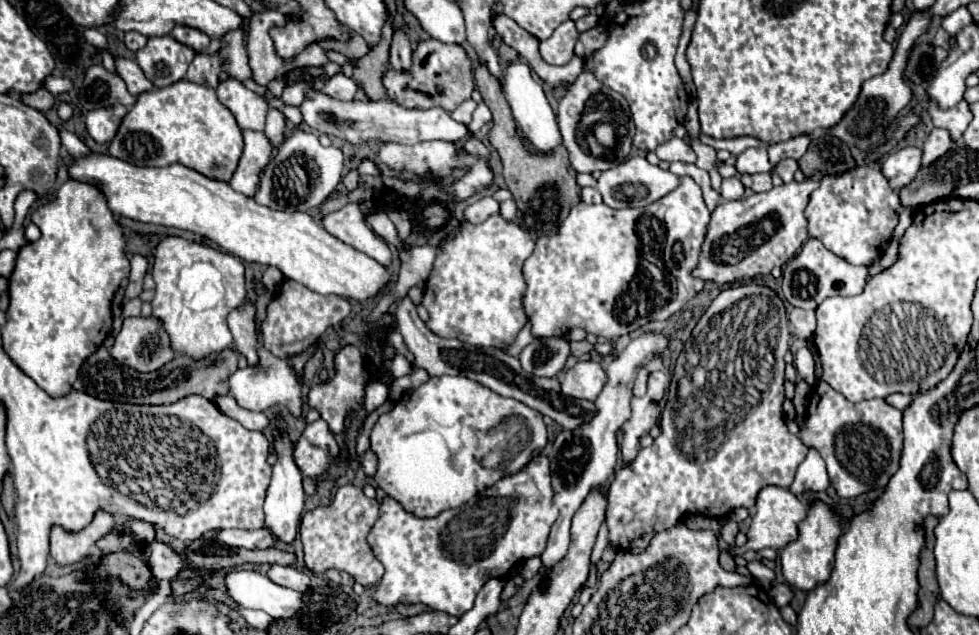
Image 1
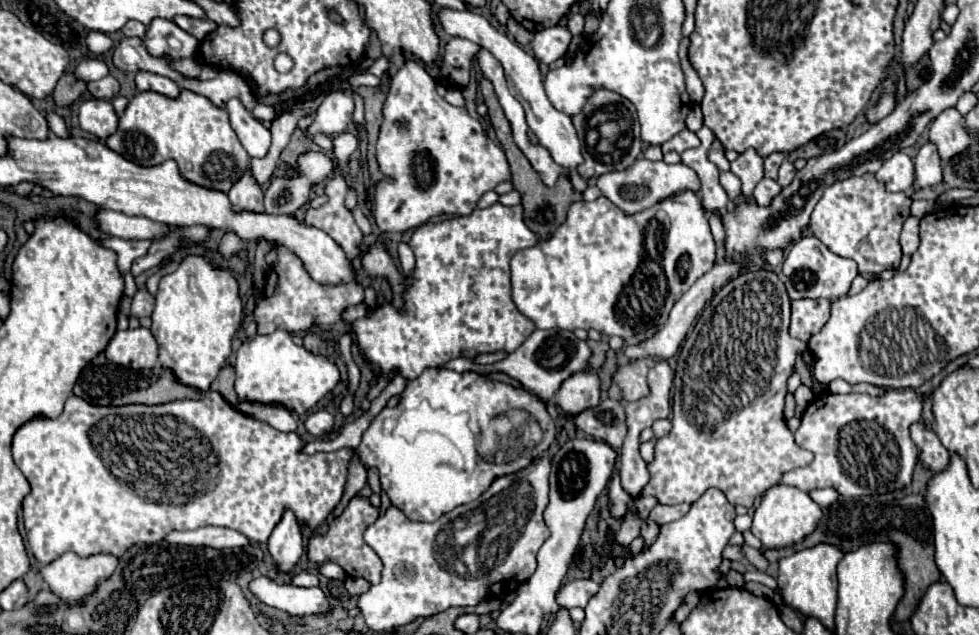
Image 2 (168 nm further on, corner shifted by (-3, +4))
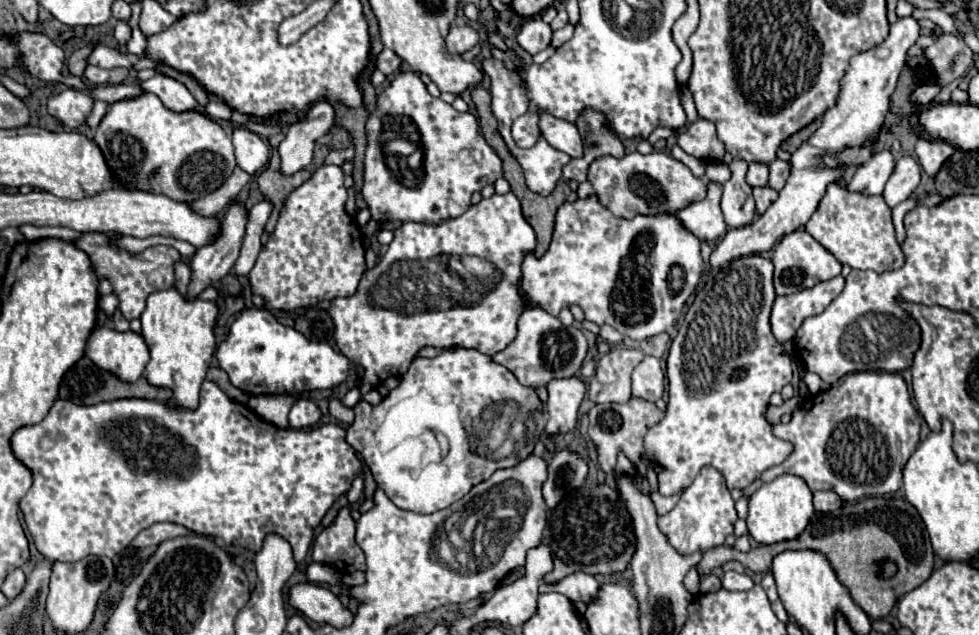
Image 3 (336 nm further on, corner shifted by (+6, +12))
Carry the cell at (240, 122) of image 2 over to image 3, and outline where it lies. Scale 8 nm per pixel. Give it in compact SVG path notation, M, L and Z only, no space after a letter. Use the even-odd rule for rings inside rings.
M245 128L233 130L233 148L237 166L249 176L257 176L269 162L269 146L257 134Z

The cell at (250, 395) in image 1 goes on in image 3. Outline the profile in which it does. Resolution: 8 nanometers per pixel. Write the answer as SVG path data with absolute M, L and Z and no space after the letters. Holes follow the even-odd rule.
M245 308L239 314L239 318L231 324L227 340L217 346L215 356L219 368L229 374L231 384L247 394L303 394L309 390L335 388L347 380L349 372L349 360L343 354L335 352L331 344L307 340L301 332L279 324L275 316L263 308Z

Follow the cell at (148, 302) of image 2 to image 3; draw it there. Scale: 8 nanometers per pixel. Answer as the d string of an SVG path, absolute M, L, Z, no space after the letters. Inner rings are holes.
M85 232L79 238L73 240L73 244L83 250L93 266L93 272L97 280L109 280L113 286L113 294L119 298L119 312L123 314L125 320L139 318L141 312L145 310L145 300L151 292L157 290L167 290L175 282L175 264L185 262L183 256L173 248L173 246L149 246L147 250L139 254L131 254L125 248L117 246L115 240L121 238L119 232ZM161 276L161 284L155 284L155 280Z

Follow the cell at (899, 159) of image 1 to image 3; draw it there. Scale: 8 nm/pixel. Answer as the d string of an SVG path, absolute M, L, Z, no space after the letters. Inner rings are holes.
M889 150L875 152L867 164L857 168L857 172L853 174L853 178L847 184L847 190L861 192L865 196L881 194L885 182L889 180L889 176L893 172L893 164L895 164L895 160Z

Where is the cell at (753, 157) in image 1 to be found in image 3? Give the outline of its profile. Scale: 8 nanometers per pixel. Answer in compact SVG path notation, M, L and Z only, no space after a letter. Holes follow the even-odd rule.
M733 160L729 168L733 176L721 186L721 210L729 228L741 228L755 220L755 200L751 196L751 188L745 184L747 164L743 160Z

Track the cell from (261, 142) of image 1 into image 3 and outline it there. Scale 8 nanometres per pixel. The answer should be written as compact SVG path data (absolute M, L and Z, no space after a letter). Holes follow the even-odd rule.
M231 206L225 214L225 228L221 228L221 236L217 236L217 244L209 244L199 248L191 266L191 282L187 290L187 298L195 300L207 286L225 278L241 250L241 240L245 236L247 212L239 206Z

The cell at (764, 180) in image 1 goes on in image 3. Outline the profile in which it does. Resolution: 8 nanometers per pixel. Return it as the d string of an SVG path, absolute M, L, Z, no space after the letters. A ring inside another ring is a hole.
M769 186L753 188L753 198L755 198L755 204L757 204L757 214L763 214L777 200L777 192Z

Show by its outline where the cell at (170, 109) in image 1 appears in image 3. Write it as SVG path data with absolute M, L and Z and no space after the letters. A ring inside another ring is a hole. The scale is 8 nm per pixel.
M143 92L133 100L121 100L111 104L101 124L97 126L93 142L103 152L109 170L123 188L163 194L175 202L195 202L215 192L233 174L235 168L231 138L217 122L197 112L169 112L163 102L151 92Z

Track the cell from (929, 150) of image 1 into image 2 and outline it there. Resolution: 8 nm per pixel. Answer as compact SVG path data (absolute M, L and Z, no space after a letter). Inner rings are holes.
M928 142L918 150L918 156L914 158L916 164L916 180L914 188L934 186L942 180L942 160L938 156L938 148Z

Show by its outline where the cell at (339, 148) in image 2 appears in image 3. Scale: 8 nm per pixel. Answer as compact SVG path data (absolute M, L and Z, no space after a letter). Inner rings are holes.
M321 166L313 178L295 188L283 204L277 226L261 248L253 270L249 272L249 286L253 294L265 298L271 310L295 310L301 306L315 306L319 300L333 300L337 296L353 296L365 272L365 248L357 222L345 212L347 188L343 184L343 170L339 166Z

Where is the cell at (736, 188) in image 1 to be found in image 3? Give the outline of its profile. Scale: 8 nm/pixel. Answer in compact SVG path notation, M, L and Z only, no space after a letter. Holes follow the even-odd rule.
M709 162L705 178L715 182L715 184L723 184L723 182L727 182L731 178L731 170L729 170L729 166L725 162Z

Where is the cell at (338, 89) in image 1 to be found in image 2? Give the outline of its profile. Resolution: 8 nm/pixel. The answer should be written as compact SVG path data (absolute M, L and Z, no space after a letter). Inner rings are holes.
M334 90L320 104L320 110L316 112L316 118L310 126L310 132L336 136L344 132L346 126L352 122L352 112L354 112L352 96L344 90Z

